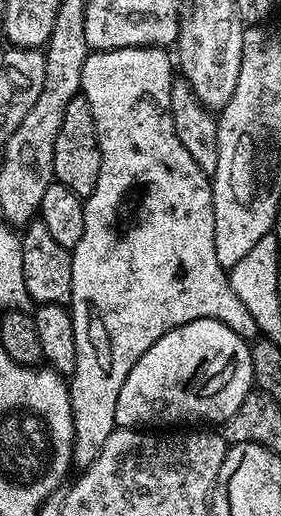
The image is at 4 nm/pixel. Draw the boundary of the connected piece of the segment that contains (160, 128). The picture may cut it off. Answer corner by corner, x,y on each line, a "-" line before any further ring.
130,47
129,49
92,51
89,52
86,63
82,63
82,83
80,87
82,96
90,103
90,111
94,111
96,134
98,135
100,154
102,155
102,171
98,175
96,189
86,198
84,203
86,231
82,231
82,240
72,250
74,287
72,288
70,312
74,323
74,343
78,347
78,363
70,375
68,398
70,399
72,426
74,427
72,463
80,471
90,467
90,463
94,463
94,459
98,459
98,454
102,452
106,439
110,439
110,435
118,428
116,424
118,393
126,382
126,377
130,375
131,368
167,332
174,331
175,328
182,327
183,324
188,324
192,320
218,320
245,339
255,338
258,333
254,315
250,315
250,311
246,311
246,303
242,303
242,299
238,299
238,295
234,295
234,291
228,282
228,273
218,263
218,255
214,247
212,183
209,174
204,173
202,167
198,167
198,163
194,163
194,159
190,159
186,147
182,147
182,143
174,131
172,104
170,103
173,80
174,61
169,50
164,47

